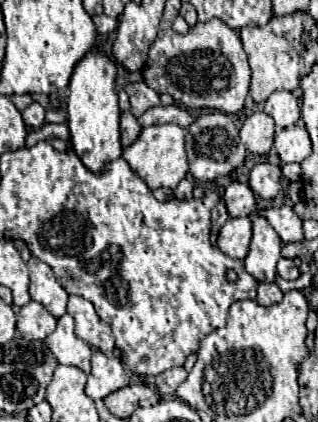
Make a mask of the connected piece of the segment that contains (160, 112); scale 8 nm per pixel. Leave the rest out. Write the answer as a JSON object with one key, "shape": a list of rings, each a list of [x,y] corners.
{"shape":[[[175,103],[173,105],[157,105],[139,117],[139,123],[143,127],[157,125],[157,123],[177,123],[181,127],[189,127],[193,121],[195,121],[195,117],[187,109],[183,109]]]}

